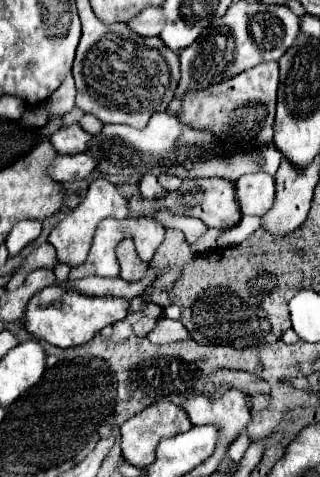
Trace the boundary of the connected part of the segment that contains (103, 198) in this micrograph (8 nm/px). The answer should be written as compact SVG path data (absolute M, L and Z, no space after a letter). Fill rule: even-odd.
M96 179L88 193L84 195L84 201L80 201L80 205L70 211L50 233L48 241L56 247L56 253L58 253L58 261L60 263L66 263L70 267L80 267L84 261L86 261L86 255L88 255L88 249L90 249L90 243L92 243L92 235L94 235L94 229L96 225L106 219L106 217L114 217L114 219L126 219L130 217L130 197L128 195L122 195L120 189L116 185L112 185L108 179Z

